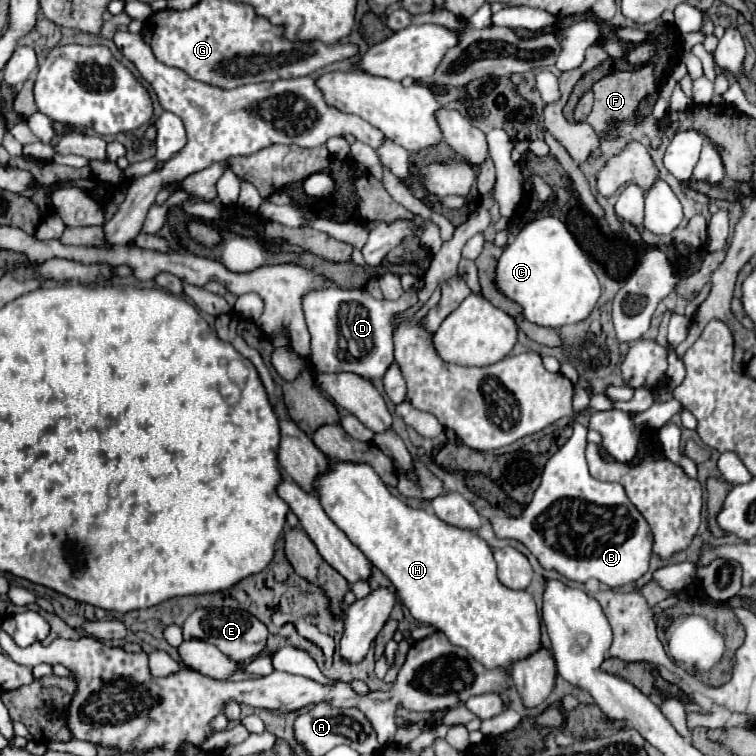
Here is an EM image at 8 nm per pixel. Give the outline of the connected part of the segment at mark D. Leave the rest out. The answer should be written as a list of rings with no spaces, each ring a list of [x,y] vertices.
[[[328,288],[310,292],[304,296],[302,308],[306,324],[312,336],[310,360],[318,372],[354,372],[370,382],[382,380],[392,356],[392,316],[394,312],[404,312],[418,302],[418,290],[412,288],[402,294],[398,302],[372,298],[366,290],[342,290]]]

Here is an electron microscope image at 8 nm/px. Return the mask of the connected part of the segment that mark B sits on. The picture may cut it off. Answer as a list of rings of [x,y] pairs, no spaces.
[[[576,422],[574,424],[574,434],[570,440],[546,462],[544,474],[542,474],[542,484],[538,486],[532,502],[528,508],[522,512],[518,518],[504,518],[496,516],[492,506],[480,498],[472,498],[472,504],[478,508],[480,516],[488,518],[494,526],[494,532],[498,538],[514,538],[522,542],[546,570],[556,570],[568,580],[574,582],[586,582],[590,578],[598,578],[600,582],[608,584],[610,588],[618,588],[630,582],[636,582],[648,572],[650,556],[652,556],[652,530],[644,516],[636,510],[636,506],[628,500],[624,488],[616,482],[600,482],[590,476],[588,464],[586,464],[586,428]]]

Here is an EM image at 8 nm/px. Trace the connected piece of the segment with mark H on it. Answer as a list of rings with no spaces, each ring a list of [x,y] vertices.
[[[330,460],[330,472],[318,476],[314,488],[330,520],[348,536],[354,546],[366,554],[366,558],[378,570],[390,578],[404,606],[418,622],[430,624],[444,632],[454,646],[466,648],[468,654],[488,670],[502,668],[510,672],[516,662],[536,654],[542,648],[540,618],[534,598],[526,590],[510,590],[496,580],[492,550],[482,538],[470,534],[468,530],[454,528],[422,508],[406,506],[400,498],[390,494],[386,484],[368,464]]]

